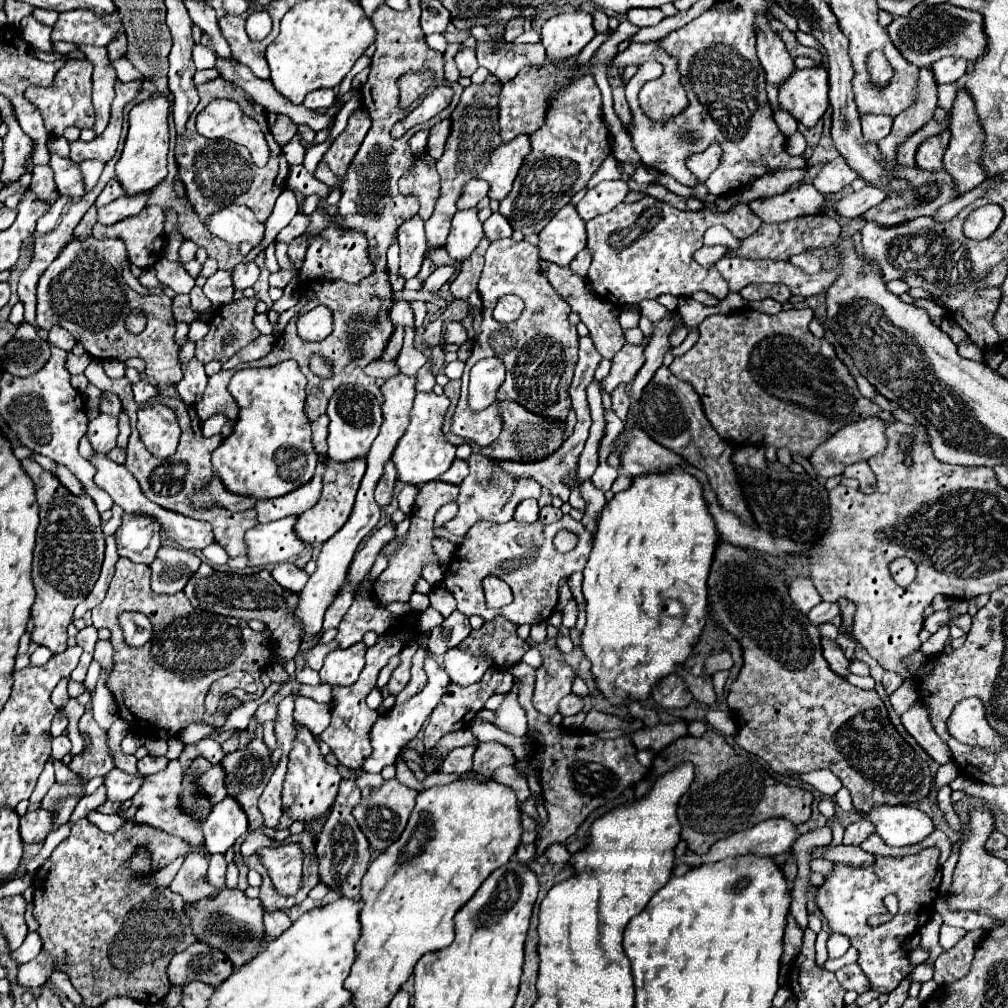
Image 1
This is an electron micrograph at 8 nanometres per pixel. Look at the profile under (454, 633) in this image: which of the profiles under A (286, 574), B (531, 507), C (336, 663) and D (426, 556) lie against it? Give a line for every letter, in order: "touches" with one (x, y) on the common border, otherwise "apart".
A: apart
B: apart
C: apart
D: apart

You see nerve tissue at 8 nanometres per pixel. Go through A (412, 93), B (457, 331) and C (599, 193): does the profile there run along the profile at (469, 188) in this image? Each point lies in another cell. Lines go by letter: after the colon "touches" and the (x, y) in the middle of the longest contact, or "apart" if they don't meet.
A: apart
B: apart
C: apart

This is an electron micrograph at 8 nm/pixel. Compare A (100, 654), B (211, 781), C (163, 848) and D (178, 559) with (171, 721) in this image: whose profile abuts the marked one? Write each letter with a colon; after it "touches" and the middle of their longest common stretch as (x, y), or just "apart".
A: touches (113, 650)
B: apart
C: apart
D: touches (153, 588)

